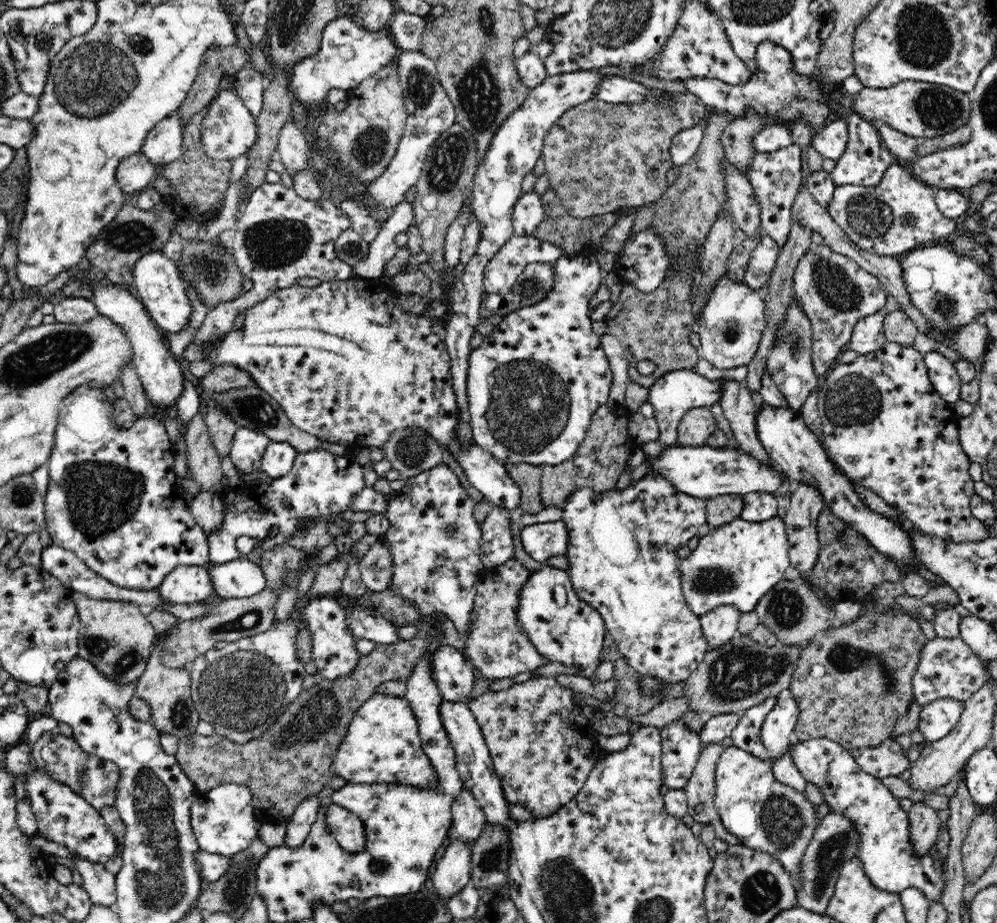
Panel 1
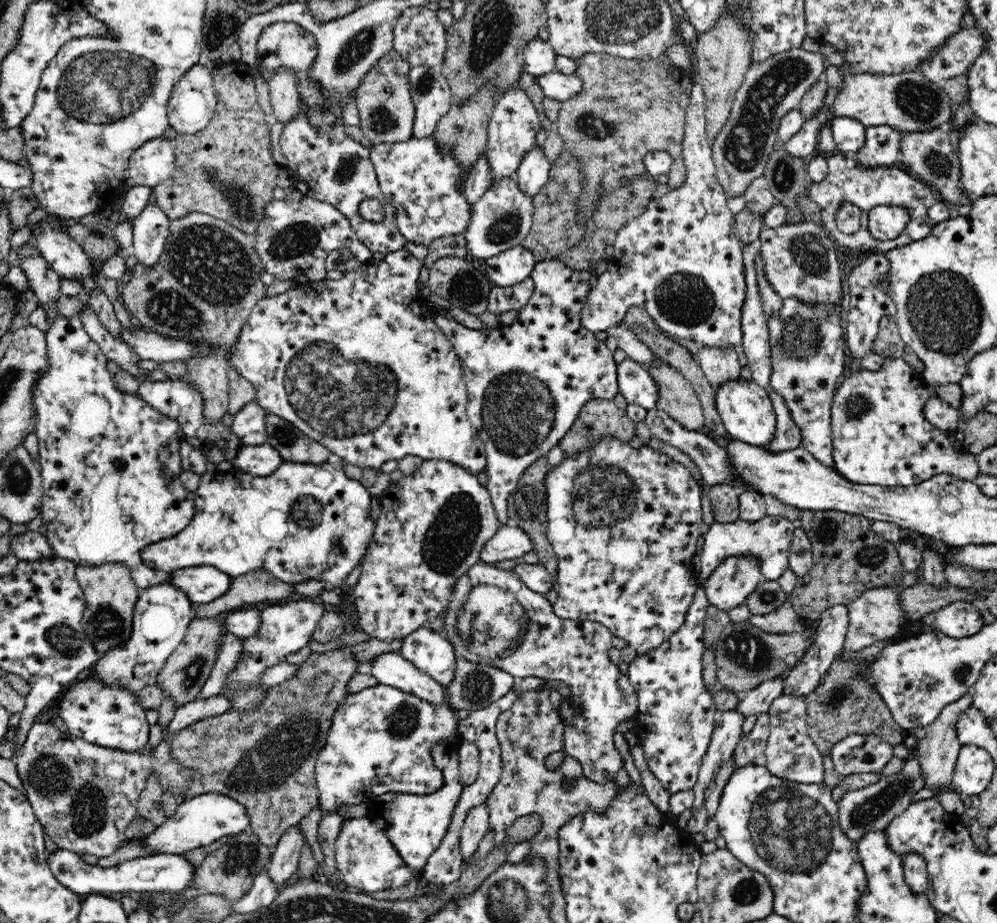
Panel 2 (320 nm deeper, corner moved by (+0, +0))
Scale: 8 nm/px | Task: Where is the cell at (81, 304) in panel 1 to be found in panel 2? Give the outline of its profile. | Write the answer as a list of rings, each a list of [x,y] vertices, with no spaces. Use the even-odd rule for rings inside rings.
[[[77,315],[56,319],[45,337],[48,368],[32,386],[32,401],[43,480],[41,511],[47,528],[46,540],[55,556],[78,565],[123,563],[140,591],[167,583],[169,573],[146,566],[141,551],[148,544],[182,532],[195,513],[195,495],[186,490],[179,477],[183,471],[179,450],[186,439],[180,423],[150,406],[137,392],[130,395],[115,387],[106,369],[107,357],[88,336]]]

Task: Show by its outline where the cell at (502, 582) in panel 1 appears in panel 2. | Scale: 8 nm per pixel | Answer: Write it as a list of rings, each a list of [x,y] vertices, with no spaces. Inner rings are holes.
[[[457,657],[454,678],[444,688],[452,709],[472,712],[497,702],[513,690],[515,682],[512,675],[500,668]]]

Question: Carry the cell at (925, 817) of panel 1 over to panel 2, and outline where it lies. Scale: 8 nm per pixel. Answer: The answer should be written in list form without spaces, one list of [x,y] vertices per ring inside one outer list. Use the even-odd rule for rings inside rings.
[[[969,690],[964,696],[958,698],[955,702],[950,702],[950,704],[942,708],[940,714],[938,714],[938,718],[936,718],[932,724],[925,726],[927,730],[926,737],[918,741],[913,750],[916,752],[917,759],[919,760],[921,771],[925,778],[925,786],[936,788],[938,795],[944,792],[946,786],[950,784],[959,750],[963,747],[957,735],[957,722],[959,718],[972,707],[974,707],[974,694],[972,690]]]

